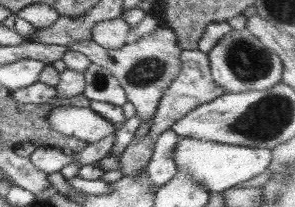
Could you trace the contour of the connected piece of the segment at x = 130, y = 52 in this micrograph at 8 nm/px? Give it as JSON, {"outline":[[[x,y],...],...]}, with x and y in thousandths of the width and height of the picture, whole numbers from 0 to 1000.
{"outline":[[[539,126],[512,164],[475,188],[447,188],[410,232],[349,232],[315,193],[264,193],[231,213],[237,242],[285,261],[312,309],[346,319],[397,377],[424,440],[431,483],[461,522],[475,580],[508,580],[529,546],[559,430],[614,338],[600,169],[573,130]]]}

